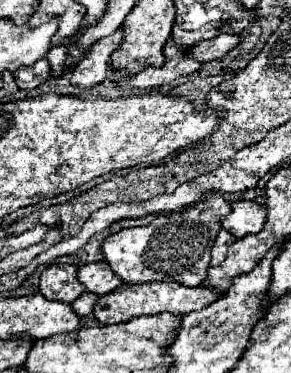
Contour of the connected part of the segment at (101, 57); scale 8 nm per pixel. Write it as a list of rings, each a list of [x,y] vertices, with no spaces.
[[[117,29],[111,37],[103,37],[103,41],[97,41],[91,51],[85,55],[83,61],[75,65],[71,71],[71,85],[81,87],[81,89],[91,89],[107,77],[107,61],[111,53],[119,47],[123,31]]]

